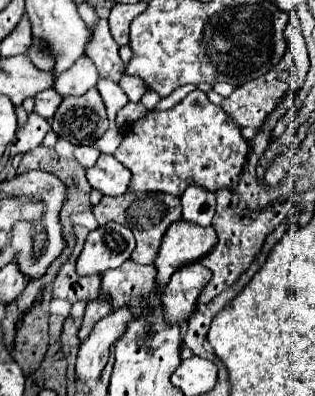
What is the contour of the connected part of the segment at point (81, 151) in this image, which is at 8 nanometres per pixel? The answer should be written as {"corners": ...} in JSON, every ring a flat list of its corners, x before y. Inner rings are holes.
{"corners":[[76,146,74,156,76,156,76,160,80,162,82,168,90,168,90,166,94,166,94,162,98,160,100,152,98,152,94,146]]}

